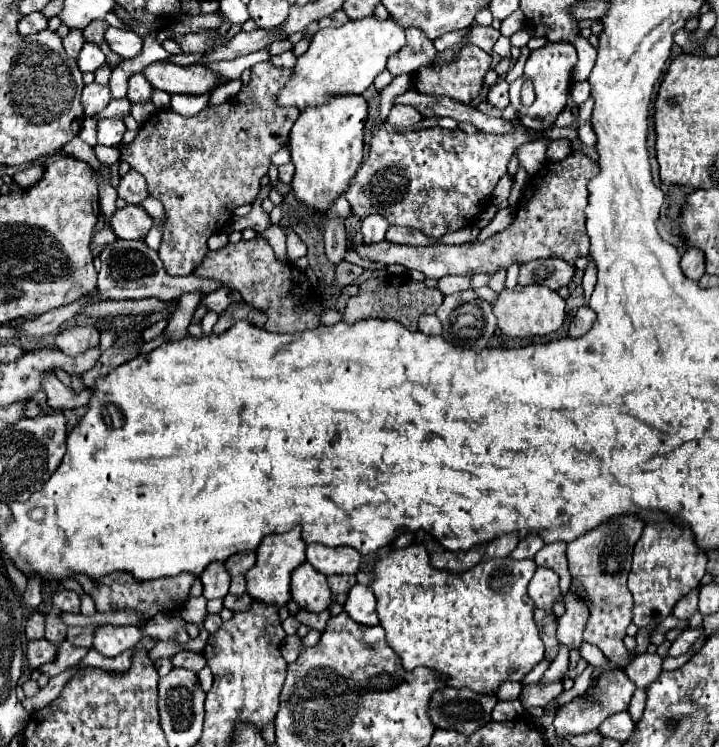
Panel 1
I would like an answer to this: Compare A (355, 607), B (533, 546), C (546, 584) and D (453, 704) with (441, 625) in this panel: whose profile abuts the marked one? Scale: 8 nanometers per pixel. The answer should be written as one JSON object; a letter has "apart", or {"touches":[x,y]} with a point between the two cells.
{"A":{"touches":[375,604]},"B":{"touches":[520,559]},"C":{"touches":[527,588]},"D":{"touches":[470,690]}}

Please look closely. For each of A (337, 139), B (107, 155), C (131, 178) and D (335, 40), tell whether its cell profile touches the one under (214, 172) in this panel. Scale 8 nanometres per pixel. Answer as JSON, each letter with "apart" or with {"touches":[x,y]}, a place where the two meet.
{"A":{"touches":[291,128]},"B":{"touches":[120,153]},"C":{"touches":[144,178]},"D":{"touches":[280,89]}}

